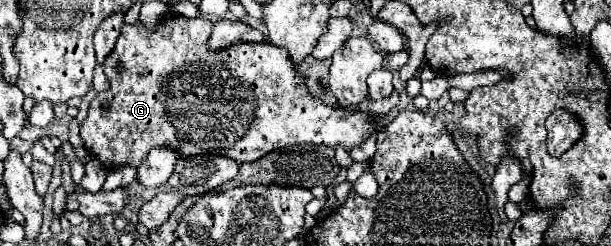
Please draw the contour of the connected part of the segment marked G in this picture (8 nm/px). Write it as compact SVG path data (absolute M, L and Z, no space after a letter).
M201 16L165 18L157 26L157 32L147 32L141 22L135 26L123 26L113 52L103 64L111 90L97 94L91 102L87 120L81 124L81 138L87 152L93 154L107 170L127 164L139 166L153 146L171 146L181 156L221 154L217 148L223 148L221 156L237 162L255 162L273 150L293 144L323 144L331 148L343 146L351 152L379 130L379 122L365 112L325 106L321 100L313 98L305 86L303 74L299 74L283 48L259 42L235 44L221 52L209 52L209 36L211 22Z

